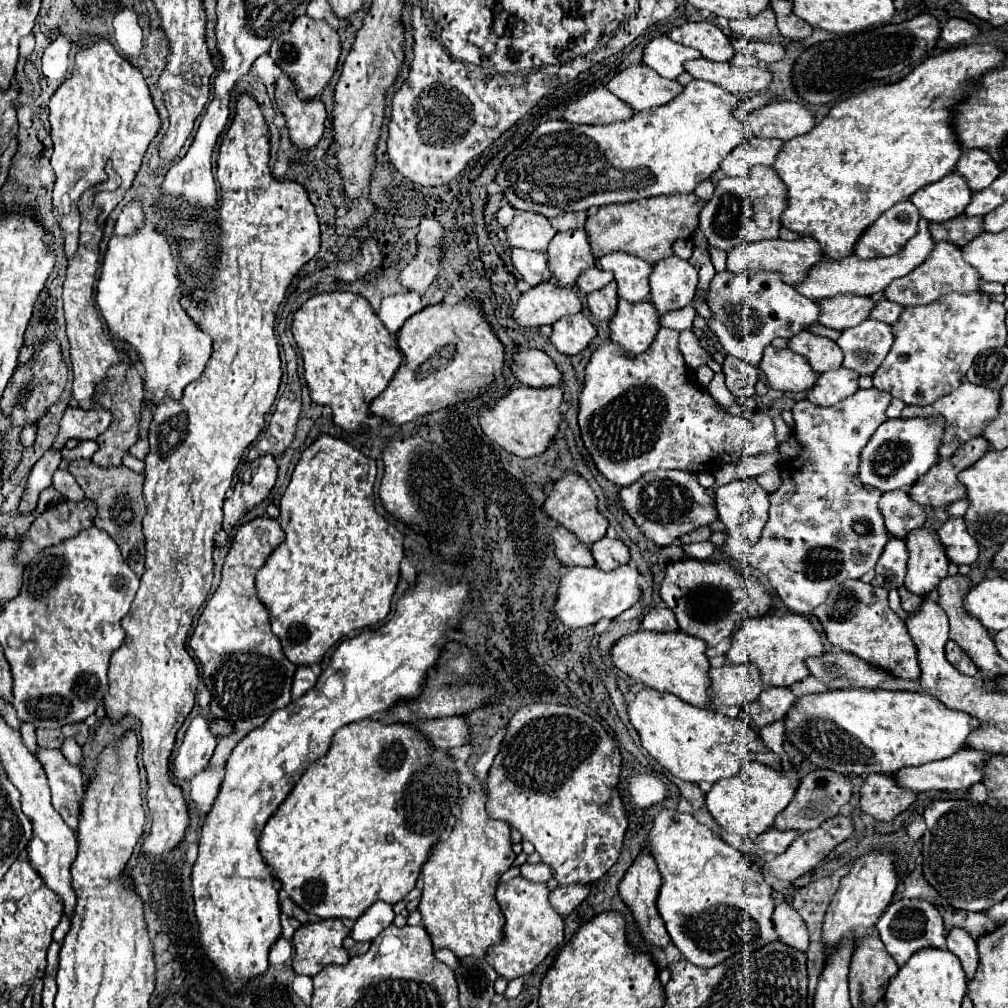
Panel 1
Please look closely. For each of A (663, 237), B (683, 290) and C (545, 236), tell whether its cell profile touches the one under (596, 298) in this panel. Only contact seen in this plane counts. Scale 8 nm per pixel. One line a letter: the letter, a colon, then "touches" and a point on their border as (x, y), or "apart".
A: apart
B: apart
C: apart

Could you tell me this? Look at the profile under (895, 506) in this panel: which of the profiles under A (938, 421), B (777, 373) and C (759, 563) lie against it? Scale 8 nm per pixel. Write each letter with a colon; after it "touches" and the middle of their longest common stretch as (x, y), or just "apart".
A: touches (895, 489)
B: apart
C: touches (883, 515)

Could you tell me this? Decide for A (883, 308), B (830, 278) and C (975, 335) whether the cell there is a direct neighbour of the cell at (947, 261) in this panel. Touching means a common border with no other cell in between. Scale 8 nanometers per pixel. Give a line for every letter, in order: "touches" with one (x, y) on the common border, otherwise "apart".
A: touches (895, 302)
B: touches (913, 270)
C: touches (943, 297)

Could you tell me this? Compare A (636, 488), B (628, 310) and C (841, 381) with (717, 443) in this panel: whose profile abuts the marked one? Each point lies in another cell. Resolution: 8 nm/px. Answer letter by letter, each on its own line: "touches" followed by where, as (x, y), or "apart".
A: touches (658, 470)
B: touches (632, 352)
C: apart

